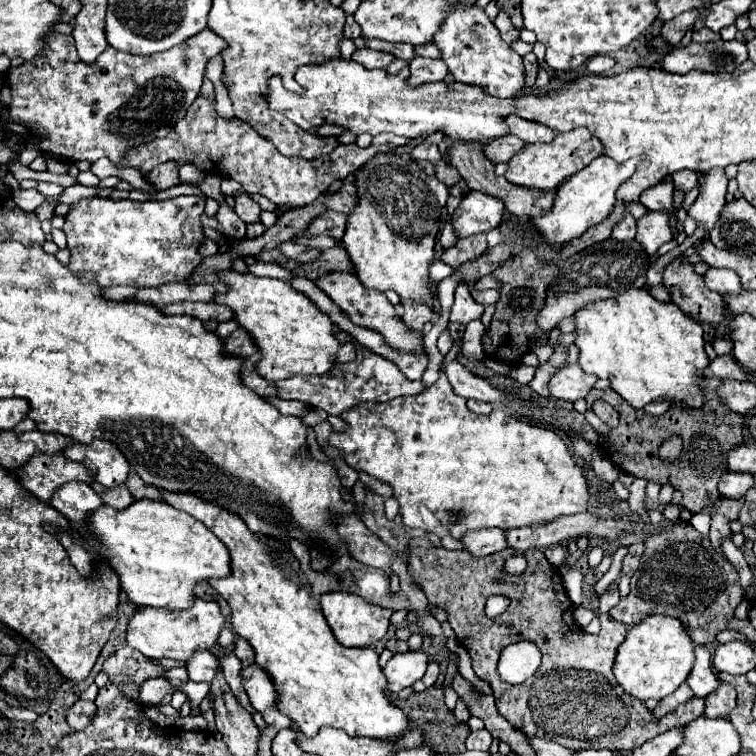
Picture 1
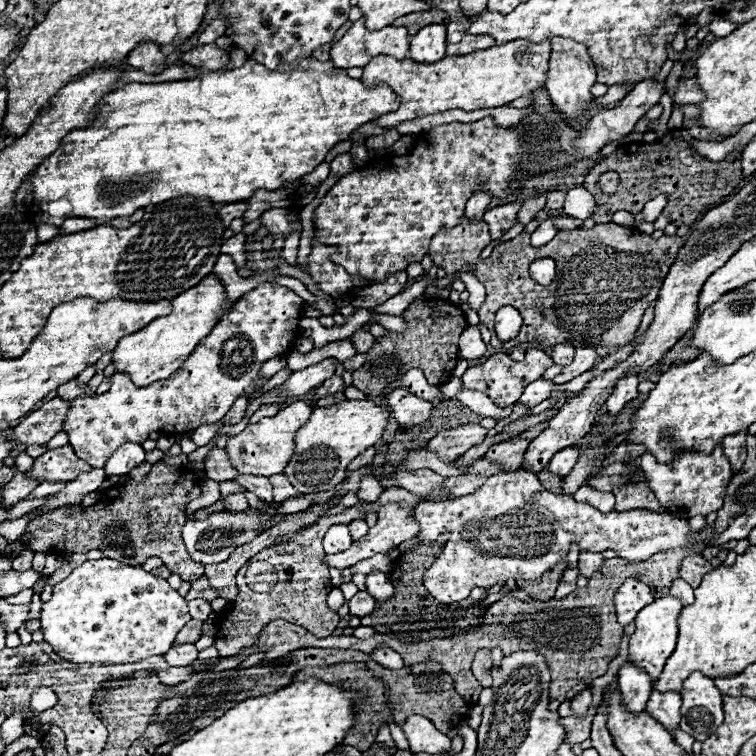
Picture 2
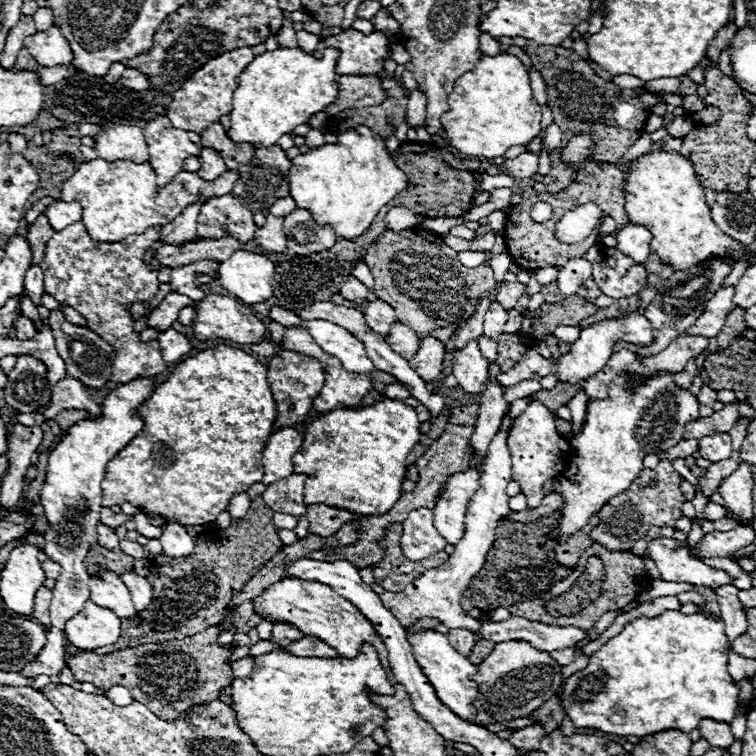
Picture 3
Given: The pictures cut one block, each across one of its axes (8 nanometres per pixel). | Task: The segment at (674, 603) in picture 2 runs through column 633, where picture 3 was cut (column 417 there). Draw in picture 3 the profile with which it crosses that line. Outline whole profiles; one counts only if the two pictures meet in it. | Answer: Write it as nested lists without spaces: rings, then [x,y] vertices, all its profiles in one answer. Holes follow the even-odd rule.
[[[424,630],[420,634],[410,634],[406,636],[412,644],[412,652],[422,668],[422,672],[426,674],[426,678],[430,680],[430,684],[434,684],[434,690],[438,694],[438,698],[442,700],[442,704],[446,704],[458,718],[462,718],[468,724],[476,722],[476,714],[478,710],[474,708],[474,700],[478,698],[478,682],[470,680],[470,676],[474,676],[478,672],[478,666],[472,664],[468,658],[464,658],[462,654],[458,654],[448,638],[440,632],[432,632],[432,630]]]

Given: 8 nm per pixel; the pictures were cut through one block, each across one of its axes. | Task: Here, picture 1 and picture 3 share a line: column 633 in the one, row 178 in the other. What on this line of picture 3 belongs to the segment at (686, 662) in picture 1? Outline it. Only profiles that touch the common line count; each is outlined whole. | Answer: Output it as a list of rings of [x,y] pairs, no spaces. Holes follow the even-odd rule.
[[[650,152],[630,162],[630,170],[624,186],[624,210],[628,216],[628,224],[640,224],[650,230],[650,252],[658,254],[664,264],[668,264],[674,272],[694,268],[712,258],[728,258],[728,250],[732,252],[730,260],[736,264],[746,248],[726,236],[710,218],[710,210],[706,206],[704,188],[698,184],[694,166],[688,158],[678,152]]]

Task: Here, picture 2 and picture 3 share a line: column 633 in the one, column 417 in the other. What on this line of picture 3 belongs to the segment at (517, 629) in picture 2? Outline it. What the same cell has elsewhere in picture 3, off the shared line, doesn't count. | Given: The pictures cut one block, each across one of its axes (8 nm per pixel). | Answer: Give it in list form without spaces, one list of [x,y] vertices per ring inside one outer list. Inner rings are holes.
[[[394,524],[390,528],[392,530],[386,536],[386,556],[382,558],[382,564],[376,564],[376,568],[374,568],[374,576],[384,590],[402,592],[410,582],[414,582],[418,576],[422,576],[422,572],[436,568],[448,560],[446,552],[438,552],[438,554],[430,556],[428,560],[420,560],[420,562],[406,560],[400,544],[396,542],[398,524]]]

